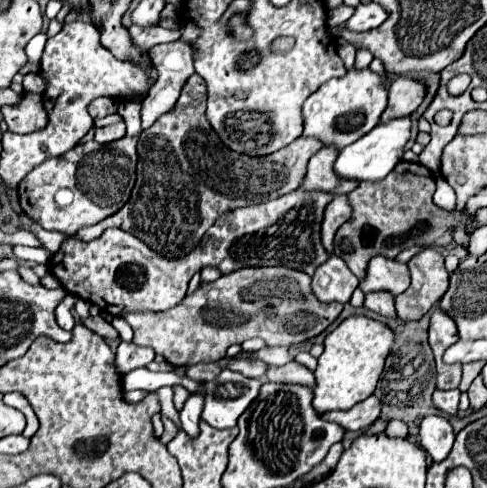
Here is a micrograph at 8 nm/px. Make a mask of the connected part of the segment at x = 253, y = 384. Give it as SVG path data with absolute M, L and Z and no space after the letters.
M225 369L215 381L207 381L207 397L201 419L205 419L215 429L235 427L239 415L257 397L263 381L241 377L241 373L231 373Z

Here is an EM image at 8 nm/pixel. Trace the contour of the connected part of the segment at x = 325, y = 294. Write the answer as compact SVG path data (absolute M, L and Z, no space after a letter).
M331 255L323 265L317 267L311 283L313 295L321 303L331 303L331 301L347 303L357 285L359 285L357 277L353 277L351 269L337 255Z

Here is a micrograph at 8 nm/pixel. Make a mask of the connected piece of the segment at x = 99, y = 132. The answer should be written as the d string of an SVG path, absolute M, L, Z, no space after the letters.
M115 123L115 125L95 129L95 141L101 143L101 145L123 139L123 137L125 137L125 123Z

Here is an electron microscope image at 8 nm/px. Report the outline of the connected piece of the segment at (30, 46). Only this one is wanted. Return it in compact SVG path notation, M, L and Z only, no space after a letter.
M37 33L37 35L27 43L25 53L27 53L27 57L29 57L29 63L39 65L41 53L43 53L43 49L45 49L45 41L47 41L47 35L45 35L45 33Z

